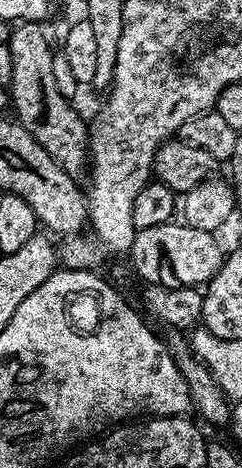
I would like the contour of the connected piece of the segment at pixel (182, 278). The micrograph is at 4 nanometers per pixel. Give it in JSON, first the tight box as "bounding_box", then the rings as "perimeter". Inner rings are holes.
{"bounding_box":[127,221,223,288],"perimeter":[[[170,221],[163,225],[155,225],[151,229],[137,231],[133,237],[133,247],[127,253],[128,258],[133,258],[133,265],[138,273],[147,281],[157,281],[161,275],[161,267],[169,263],[173,275],[182,287],[200,288],[214,279],[223,264],[223,253],[217,244],[218,236],[212,231],[195,229],[181,221]]]}

